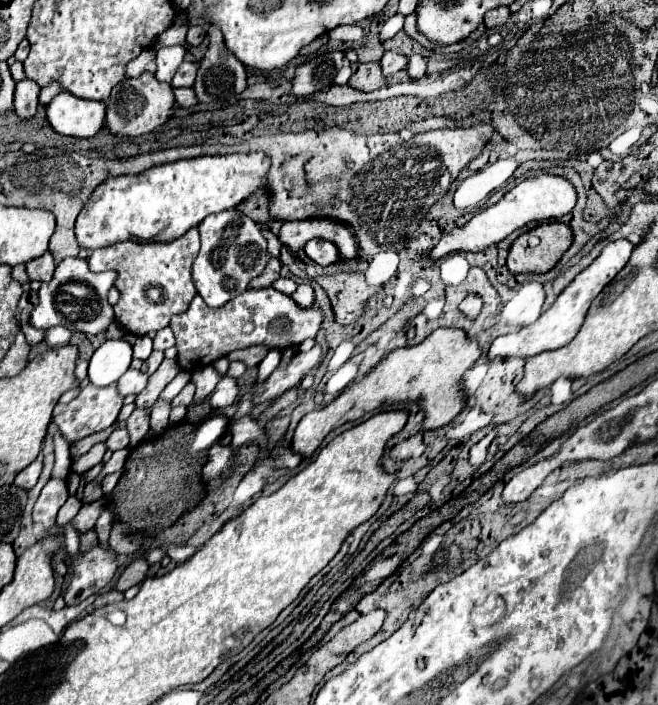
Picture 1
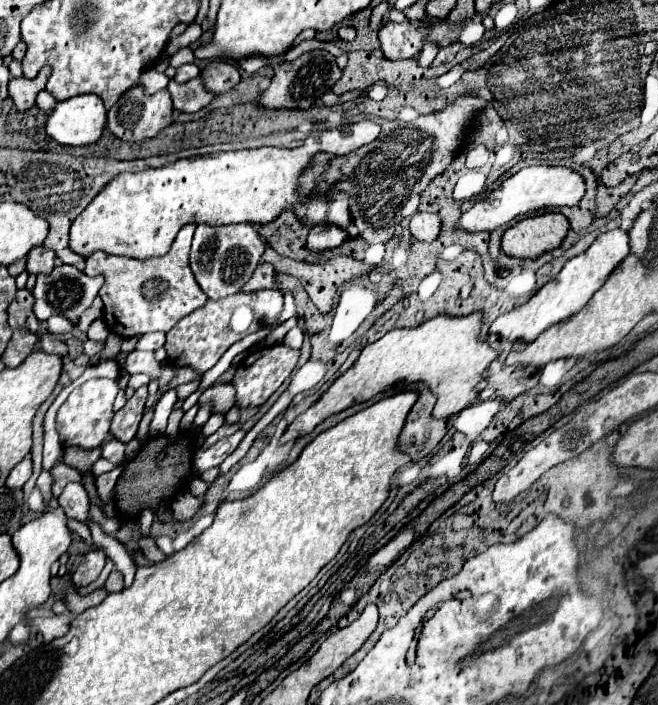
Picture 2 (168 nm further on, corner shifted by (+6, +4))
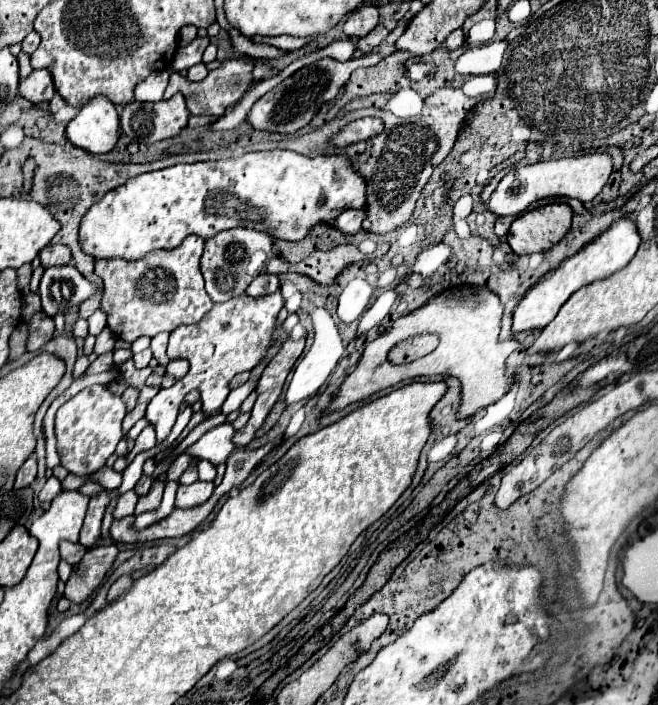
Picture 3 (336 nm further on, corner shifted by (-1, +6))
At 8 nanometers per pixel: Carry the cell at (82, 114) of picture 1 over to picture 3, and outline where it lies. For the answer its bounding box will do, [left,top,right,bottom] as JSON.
[67,95,121,153]

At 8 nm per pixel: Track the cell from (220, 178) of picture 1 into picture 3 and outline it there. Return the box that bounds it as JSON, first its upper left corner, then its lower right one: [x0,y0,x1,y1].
[79,149,365,259]

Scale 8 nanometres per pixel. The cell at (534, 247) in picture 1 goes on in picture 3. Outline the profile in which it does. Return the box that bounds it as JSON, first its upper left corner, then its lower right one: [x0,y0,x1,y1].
[507,203,571,255]

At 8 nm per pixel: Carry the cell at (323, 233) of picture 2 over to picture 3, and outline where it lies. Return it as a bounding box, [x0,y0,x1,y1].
[333,209,367,235]

